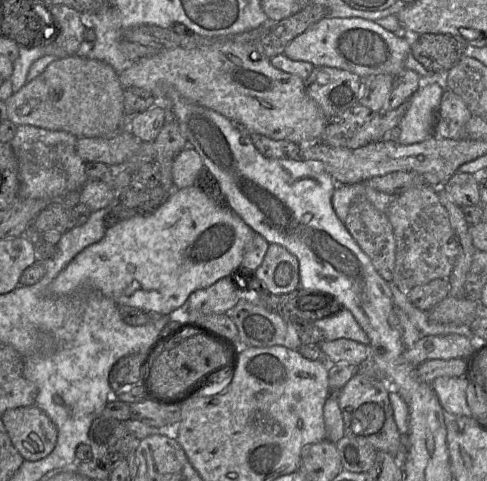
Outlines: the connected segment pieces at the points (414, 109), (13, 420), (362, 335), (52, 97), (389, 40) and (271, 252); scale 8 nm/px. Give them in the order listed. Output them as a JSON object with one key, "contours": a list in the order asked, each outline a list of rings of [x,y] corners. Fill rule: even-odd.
{"contours":[[[[422,84],[408,101],[408,109],[399,122],[399,144],[416,144],[433,136],[442,94],[443,88],[439,84]]],[[[36,405],[6,410],[1,420],[12,444],[24,460],[38,461],[54,450],[56,426]]],[[[342,307],[335,314],[316,320],[314,325],[323,333],[325,341],[341,338],[369,345],[369,338],[348,309]]],[[[79,56],[56,59],[46,69],[4,101],[7,118],[15,125],[31,125],[47,130],[65,131],[80,138],[111,138],[124,128],[124,87],[118,72],[109,64]]],[[[328,15],[290,41],[283,54],[292,60],[309,62],[315,67],[346,70],[361,79],[378,74],[397,75],[406,67],[406,59],[411,53],[412,37],[397,36],[375,21]]],[[[269,244],[261,265],[254,273],[262,292],[281,295],[299,287],[298,260],[278,244]]]]}

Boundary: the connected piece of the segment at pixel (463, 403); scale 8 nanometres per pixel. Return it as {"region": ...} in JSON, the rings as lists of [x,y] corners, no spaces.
{"region":[[[438,377],[432,382],[432,387],[443,410],[451,415],[467,417],[470,408],[467,404],[467,381],[460,377]]]}

